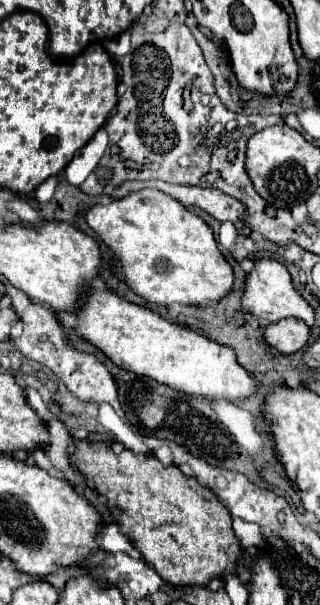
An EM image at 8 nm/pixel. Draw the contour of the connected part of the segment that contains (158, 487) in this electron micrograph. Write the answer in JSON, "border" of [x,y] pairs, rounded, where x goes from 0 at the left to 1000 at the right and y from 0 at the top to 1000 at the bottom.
{"border":[[[231,727],[231,747],[219,750],[219,764],[269,797],[338,826],[338,843],[350,856],[369,863],[381,883],[406,889],[406,896],[444,912],[444,922],[531,965],[581,969],[581,965],[644,965],[663,955],[688,955],[700,942],[731,945],[731,929],[750,919],[750,896],[725,876],[725,856],[706,836],[619,800],[613,790],[575,787],[556,770],[513,770],[481,750],[419,750],[413,744],[381,744],[363,750],[350,734],[325,727]]]}

